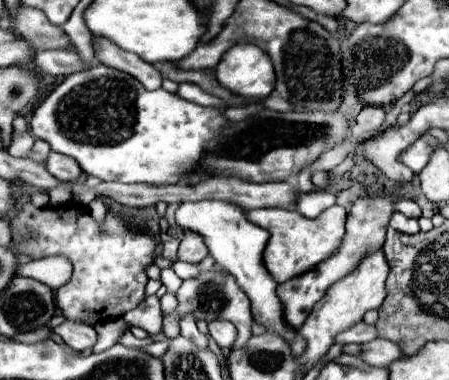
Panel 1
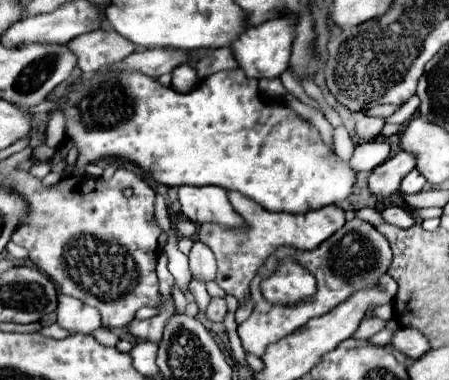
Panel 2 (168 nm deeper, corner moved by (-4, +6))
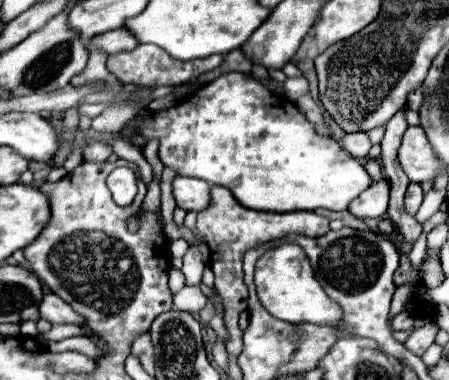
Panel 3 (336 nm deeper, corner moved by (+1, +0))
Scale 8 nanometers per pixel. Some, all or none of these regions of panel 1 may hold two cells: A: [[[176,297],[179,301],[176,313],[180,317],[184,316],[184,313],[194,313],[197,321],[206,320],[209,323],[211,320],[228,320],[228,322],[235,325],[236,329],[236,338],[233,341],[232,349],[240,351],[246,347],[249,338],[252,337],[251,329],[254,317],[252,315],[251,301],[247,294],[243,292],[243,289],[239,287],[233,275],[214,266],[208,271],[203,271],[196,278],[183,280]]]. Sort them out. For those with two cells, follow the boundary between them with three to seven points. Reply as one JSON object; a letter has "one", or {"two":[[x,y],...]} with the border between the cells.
{"A":"one"}

